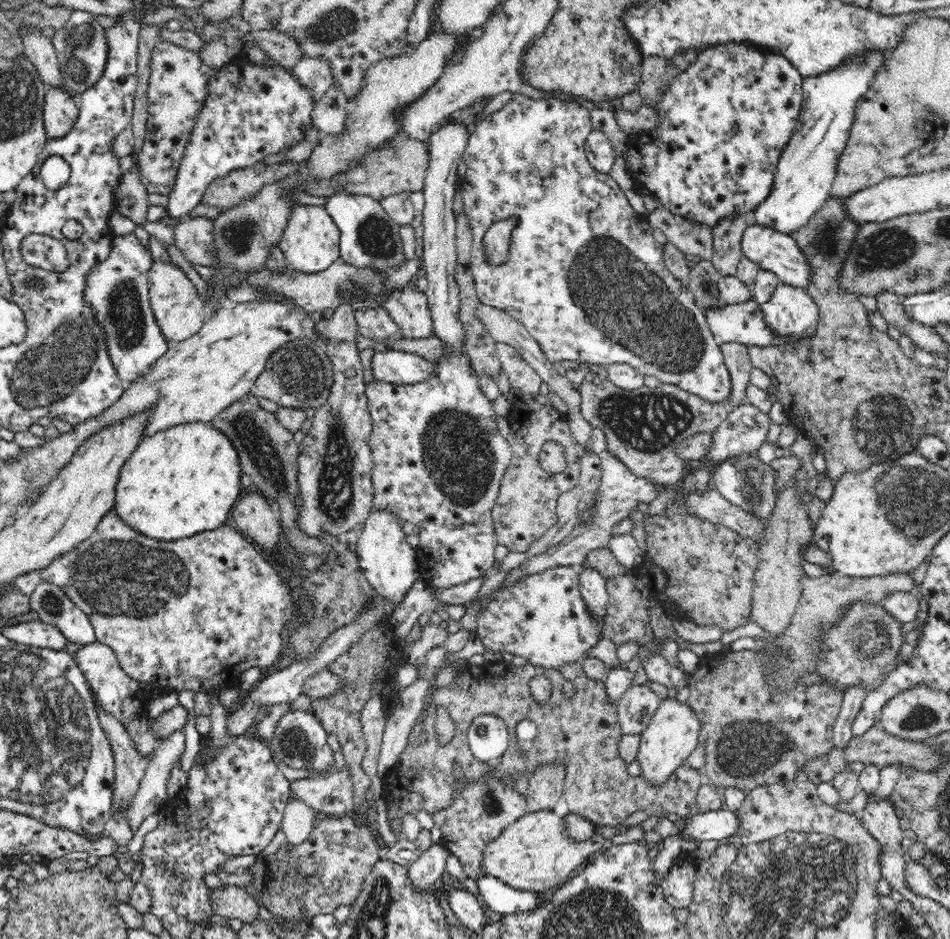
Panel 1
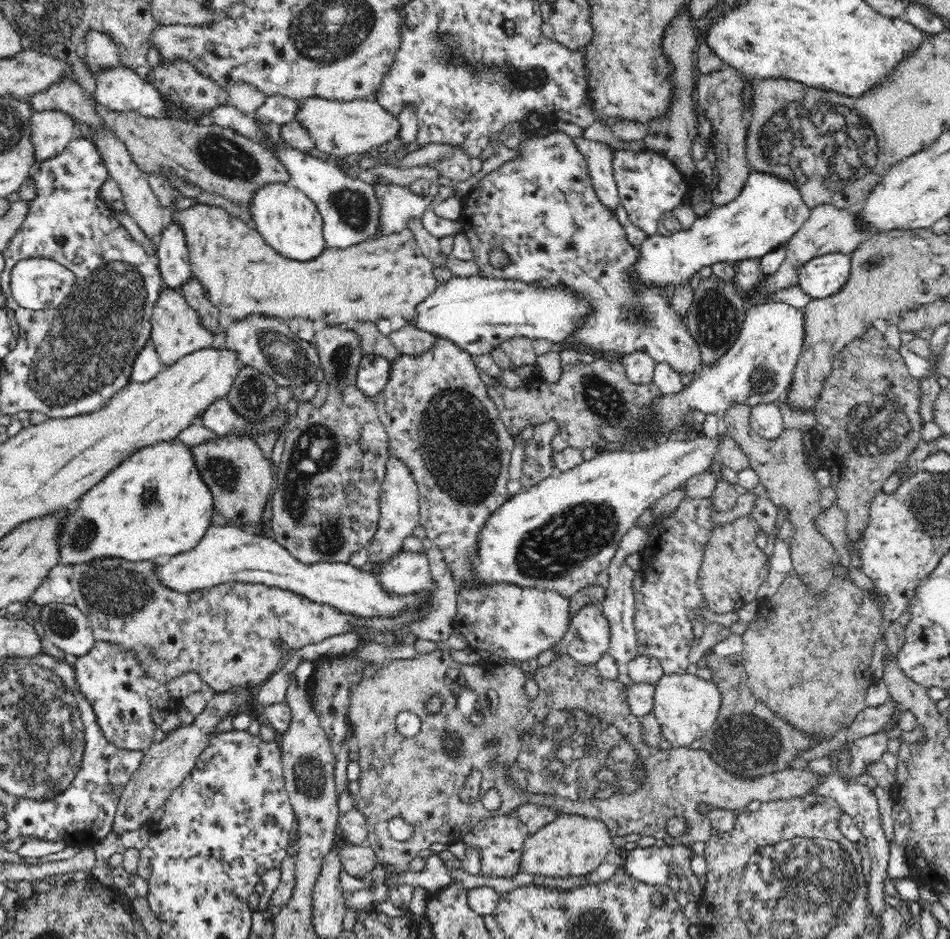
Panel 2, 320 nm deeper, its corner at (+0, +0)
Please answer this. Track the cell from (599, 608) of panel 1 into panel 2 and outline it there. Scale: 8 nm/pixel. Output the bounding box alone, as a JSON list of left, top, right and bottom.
[559,604,610,665]

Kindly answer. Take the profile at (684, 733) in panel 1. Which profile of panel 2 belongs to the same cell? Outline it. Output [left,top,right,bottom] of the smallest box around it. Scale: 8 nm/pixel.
[653,673,722,747]

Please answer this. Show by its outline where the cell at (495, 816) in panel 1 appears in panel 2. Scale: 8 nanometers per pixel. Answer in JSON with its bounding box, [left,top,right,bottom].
[463,815,531,877]

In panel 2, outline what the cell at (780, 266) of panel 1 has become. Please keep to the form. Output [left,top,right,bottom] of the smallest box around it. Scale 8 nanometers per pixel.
[799,253,851,299]

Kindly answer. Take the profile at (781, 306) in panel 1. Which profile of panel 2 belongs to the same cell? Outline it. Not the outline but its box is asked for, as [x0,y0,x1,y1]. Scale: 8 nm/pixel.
[599,302,804,450]

